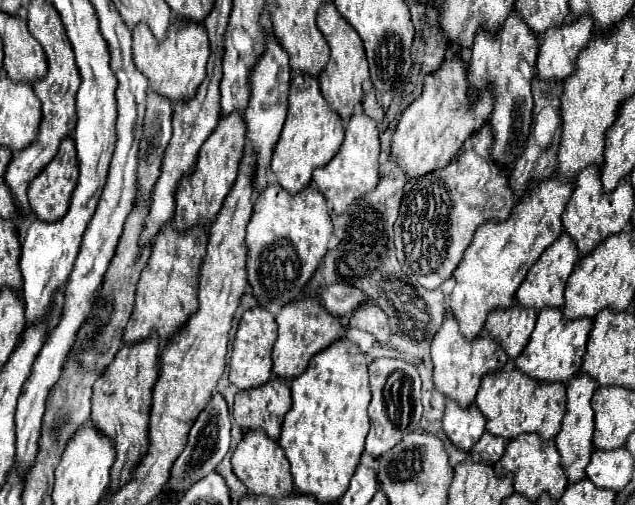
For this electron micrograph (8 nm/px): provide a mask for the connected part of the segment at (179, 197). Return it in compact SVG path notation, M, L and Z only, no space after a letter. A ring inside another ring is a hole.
M239 111L227 113L219 117L219 123L215 131L207 137L203 147L199 149L195 169L191 173L185 173L183 179L177 183L175 191L175 227L177 229L189 229L193 225L205 223L209 225L215 215L219 213L223 199L231 191L239 165L243 159L243 147L245 147L245 121Z

